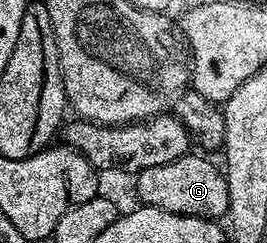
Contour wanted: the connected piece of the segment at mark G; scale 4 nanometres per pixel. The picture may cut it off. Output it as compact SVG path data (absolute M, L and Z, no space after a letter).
M191 151L185 157L172 163L164 163L160 167L148 167L133 178L134 193L143 205L151 205L160 211L179 213L189 217L205 217L222 219L229 214L228 183L226 174L218 169L206 157L197 157Z

